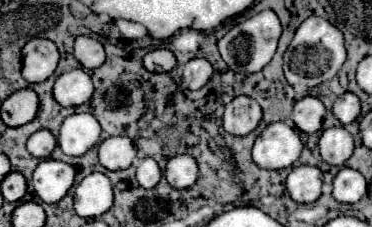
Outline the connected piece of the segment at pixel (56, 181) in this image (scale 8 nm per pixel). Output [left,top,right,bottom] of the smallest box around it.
[33,158,75,204]

